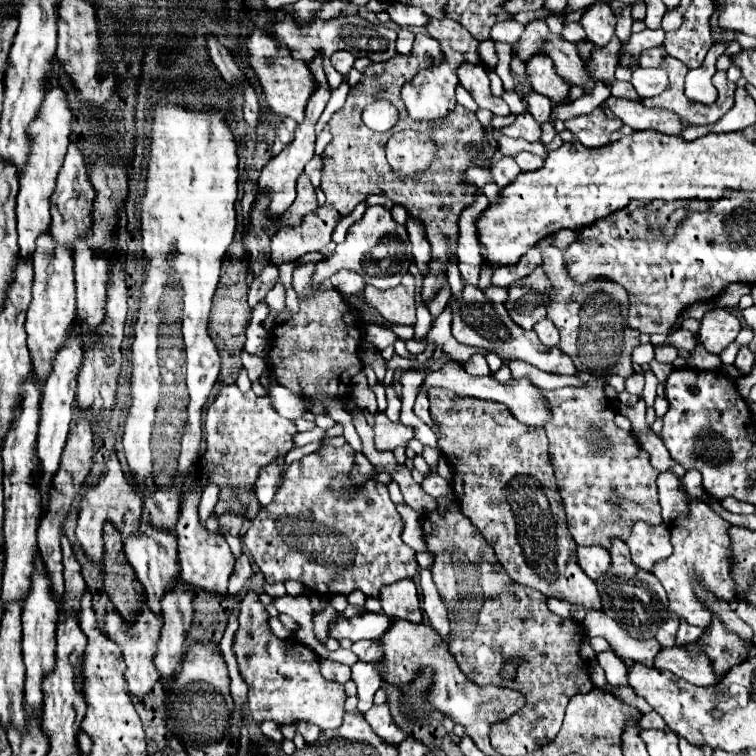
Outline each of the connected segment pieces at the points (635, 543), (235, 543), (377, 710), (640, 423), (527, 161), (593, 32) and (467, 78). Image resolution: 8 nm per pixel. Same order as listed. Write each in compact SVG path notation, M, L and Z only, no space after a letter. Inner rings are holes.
M638 521L634 523L626 545L630 549L632 563L644 571L652 571L658 561L666 559L672 553L670 529L666 523L646 525Z
M220 527L219 531L226 537L226 541L229 544L229 547L235 557L241 555L241 548L242 548L242 540L240 538L234 537L228 533L228 529L224 527Z
M386 703L372 707L370 715L372 715L372 719L366 719L366 721L368 721L370 727L374 729L374 733L376 733L380 739L384 739L388 745L398 745L398 743L402 743L402 741L406 739L406 733L402 733L402 731L394 725L392 715L390 715Z
M640 399L634 407L620 405L618 415L624 415L632 423L632 433L652 433L652 427L646 423L646 403Z
M518 153L514 159L518 161L522 171L536 171L544 165L544 161L538 155L530 155L530 153Z
M602 1L590 5L584 11L580 23L586 31L586 37L596 45L606 45L612 39L616 29L616 17L612 9L608 3L602 3Z
M462 63L458 67L458 77L460 85L474 97L480 109L488 109L494 115L508 115L510 109L504 99L498 99L490 93L490 79L488 71L484 65L472 65L472 63Z

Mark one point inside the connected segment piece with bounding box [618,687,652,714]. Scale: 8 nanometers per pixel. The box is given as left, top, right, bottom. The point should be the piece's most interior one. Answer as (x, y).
(626, 694)

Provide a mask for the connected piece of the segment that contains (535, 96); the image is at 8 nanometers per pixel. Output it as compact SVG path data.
M532 91L526 99L528 99L528 111L532 113L532 117L534 117L538 123L550 121L550 113L552 113L554 103L552 103L548 97L542 97L540 93L534 93L534 91Z

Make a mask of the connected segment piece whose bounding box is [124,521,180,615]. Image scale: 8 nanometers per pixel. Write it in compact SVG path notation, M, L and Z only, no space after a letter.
M144 521L138 527L140 535L138 537L130 537L124 543L124 553L130 561L130 565L136 571L138 581L144 585L146 591L146 603L152 609L152 613L160 615L160 603L162 597L178 583L180 579L180 561L178 561L178 549L176 549L176 537L172 533L162 533L162 529L150 529Z

